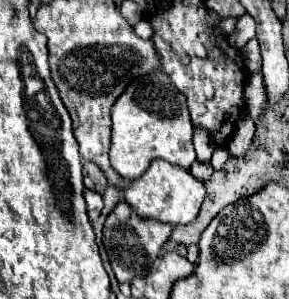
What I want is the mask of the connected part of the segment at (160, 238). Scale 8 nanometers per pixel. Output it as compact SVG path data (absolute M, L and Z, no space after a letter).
M121 200L115 206L115 210L107 216L105 226L103 226L103 244L105 244L107 256L109 256L109 262L111 262L111 268L117 276L117 280L119 282L131 282L133 278L147 276L147 272L153 268L155 260L159 258L163 244L169 240L171 230L173 230L173 226L169 226L169 224L137 216Z

